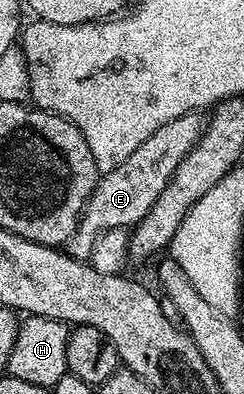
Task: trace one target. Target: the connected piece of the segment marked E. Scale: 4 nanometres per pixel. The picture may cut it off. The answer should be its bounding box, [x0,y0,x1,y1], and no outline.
[65,111,205,261]

